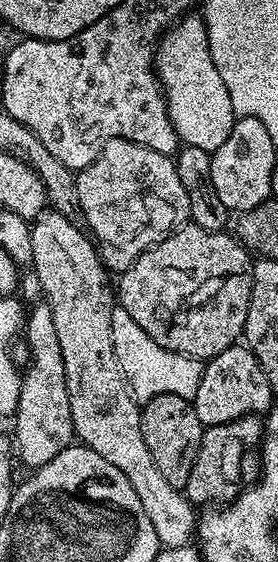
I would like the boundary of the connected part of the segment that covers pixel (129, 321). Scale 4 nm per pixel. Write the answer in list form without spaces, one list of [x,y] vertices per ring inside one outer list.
[[[119,306],[113,309],[113,334],[119,366],[129,379],[129,387],[133,389],[133,397],[138,402],[150,400],[159,394],[179,394],[179,398],[192,401],[195,390],[199,390],[202,361],[159,346],[159,342],[155,342],[155,338],[151,338],[151,334],[147,334],[147,330],[143,330],[143,326],[139,326],[135,318],[131,318],[131,314]]]

